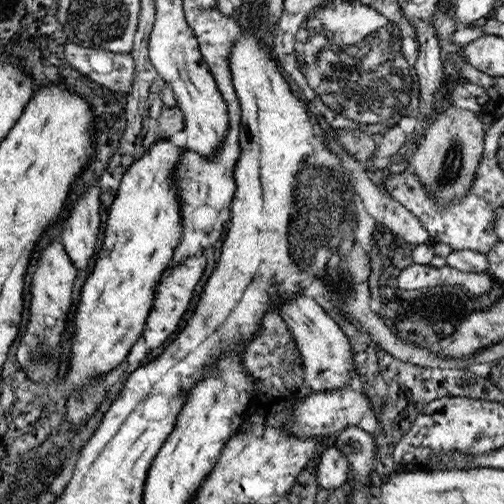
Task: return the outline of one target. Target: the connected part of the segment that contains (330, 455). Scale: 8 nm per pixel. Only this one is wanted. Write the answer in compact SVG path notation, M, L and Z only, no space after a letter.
M329 447L320 456L320 463L316 469L318 482L322 488L340 488L350 478L350 465L344 455L335 447Z

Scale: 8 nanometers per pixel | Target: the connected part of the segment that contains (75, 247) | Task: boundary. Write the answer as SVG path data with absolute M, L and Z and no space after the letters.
M88 186L73 205L70 216L64 220L61 243L66 255L77 270L86 270L92 261L98 234L100 234L100 190Z

